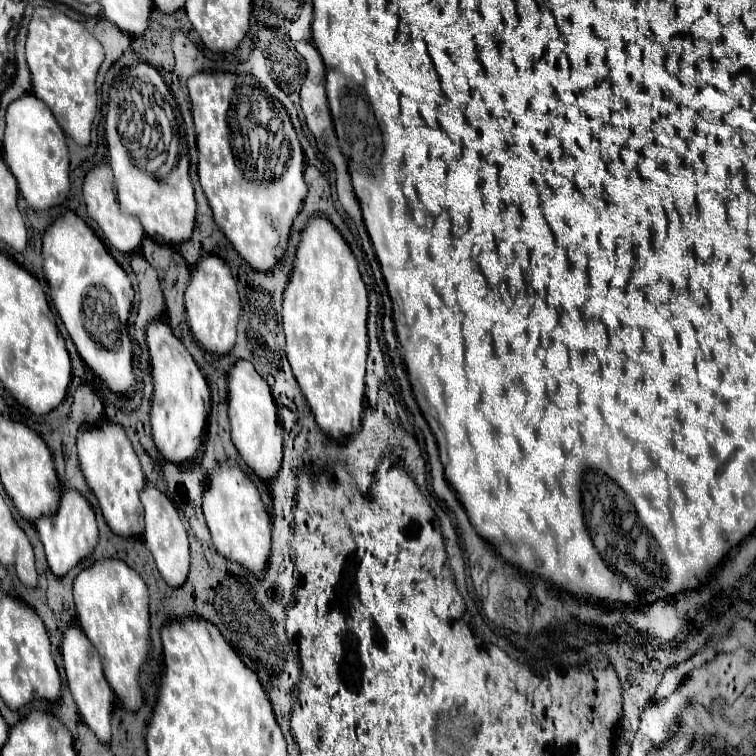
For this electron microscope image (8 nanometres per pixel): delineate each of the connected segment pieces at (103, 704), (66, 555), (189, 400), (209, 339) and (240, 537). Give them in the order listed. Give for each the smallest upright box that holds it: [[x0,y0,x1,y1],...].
[[60,625,116,745],[34,491,98,577],[148,321,210,467],[184,255,240,355],[202,461,270,577]]

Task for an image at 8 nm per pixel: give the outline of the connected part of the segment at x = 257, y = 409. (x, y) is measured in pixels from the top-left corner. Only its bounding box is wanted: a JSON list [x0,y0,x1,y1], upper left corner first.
[228,361,282,481]

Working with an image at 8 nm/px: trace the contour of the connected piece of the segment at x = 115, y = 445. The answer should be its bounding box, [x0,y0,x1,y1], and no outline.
[78,423,146,539]

